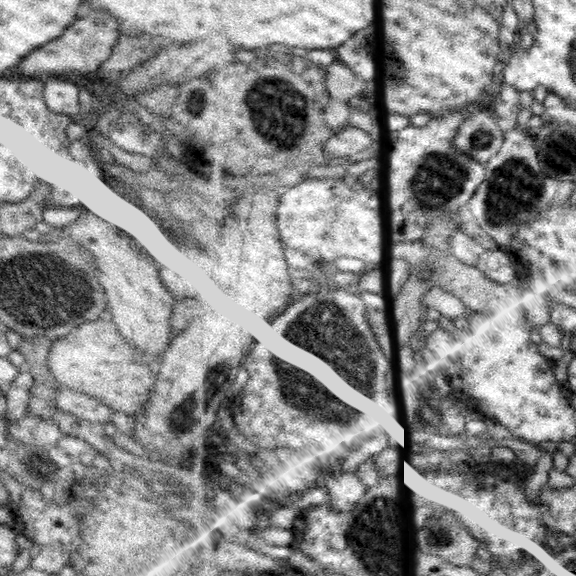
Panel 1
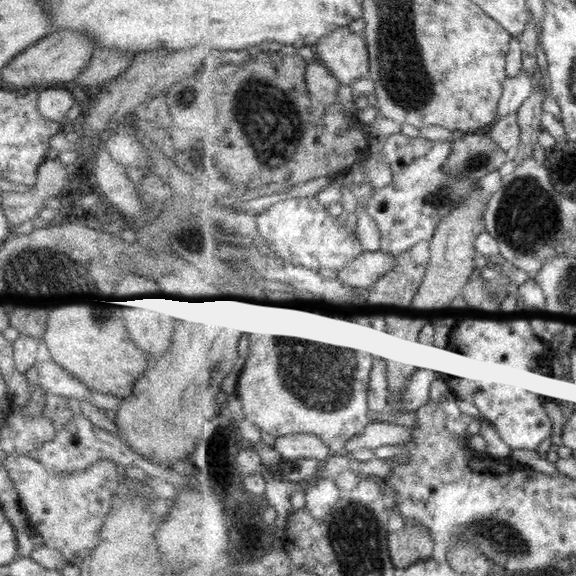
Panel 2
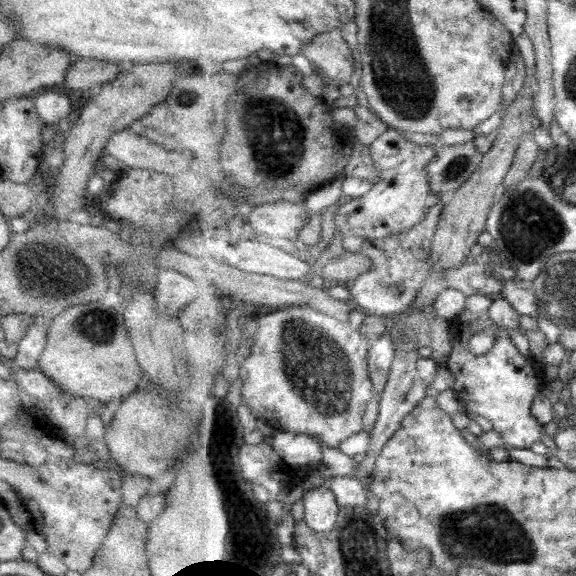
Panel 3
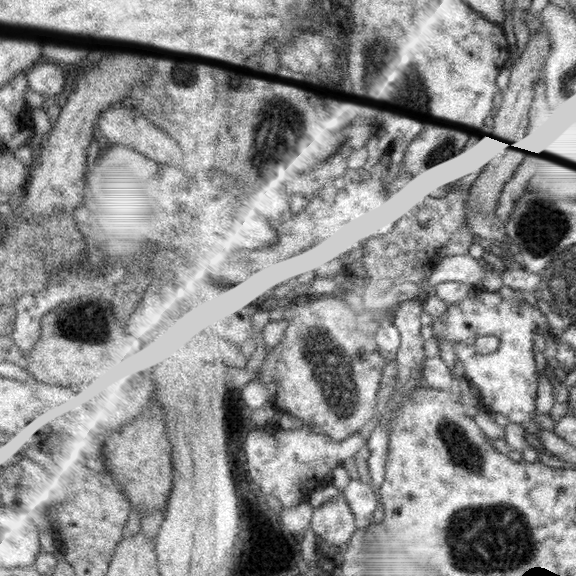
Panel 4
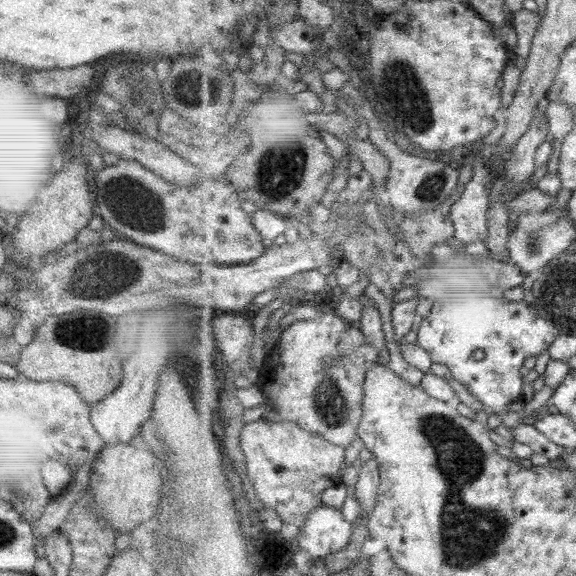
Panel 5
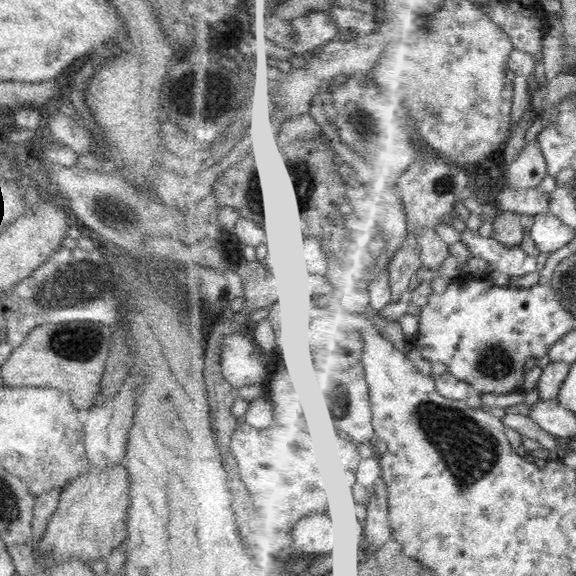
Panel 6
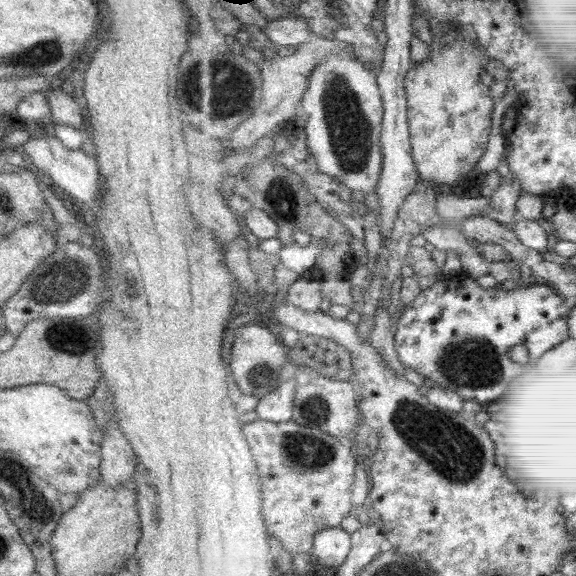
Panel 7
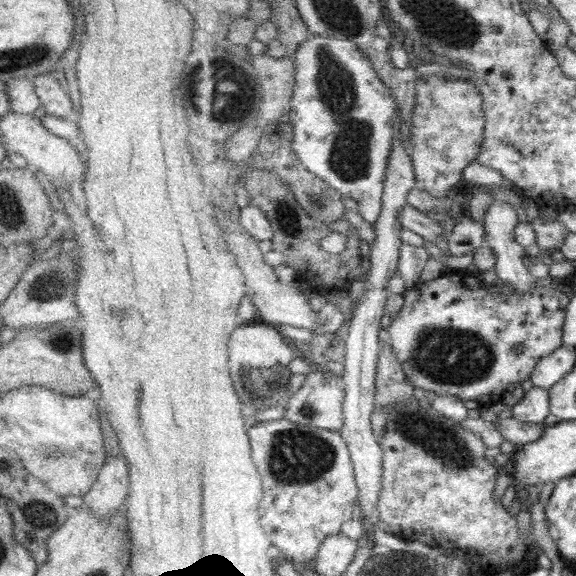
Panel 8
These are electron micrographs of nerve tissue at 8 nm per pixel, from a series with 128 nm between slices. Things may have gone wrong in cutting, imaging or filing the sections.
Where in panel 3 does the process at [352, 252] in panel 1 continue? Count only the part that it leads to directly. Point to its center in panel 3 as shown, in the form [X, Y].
[278, 220]

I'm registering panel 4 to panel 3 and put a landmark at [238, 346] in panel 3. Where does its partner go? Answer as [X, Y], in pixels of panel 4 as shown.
[249, 340]

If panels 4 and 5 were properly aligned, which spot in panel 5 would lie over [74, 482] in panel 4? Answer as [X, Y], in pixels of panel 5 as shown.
[68, 484]

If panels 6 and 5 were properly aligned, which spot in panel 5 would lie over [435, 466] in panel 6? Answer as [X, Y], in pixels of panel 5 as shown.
[423, 474]

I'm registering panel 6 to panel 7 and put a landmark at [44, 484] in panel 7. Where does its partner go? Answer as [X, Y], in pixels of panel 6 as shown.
[24, 493]

